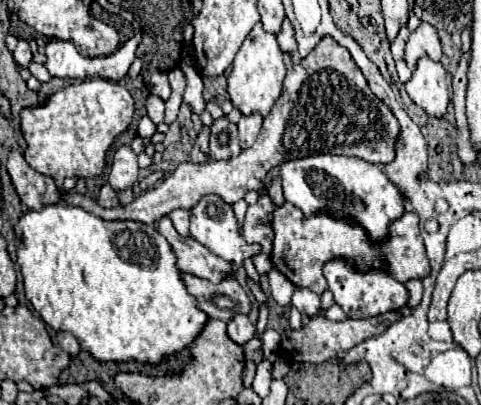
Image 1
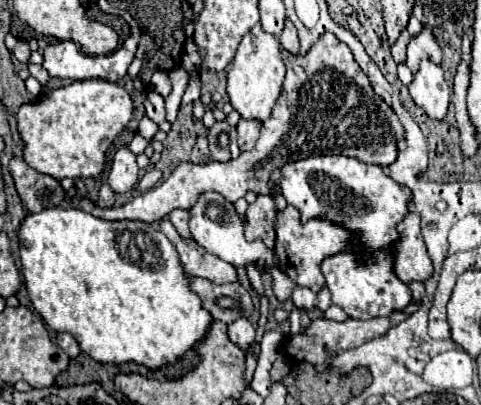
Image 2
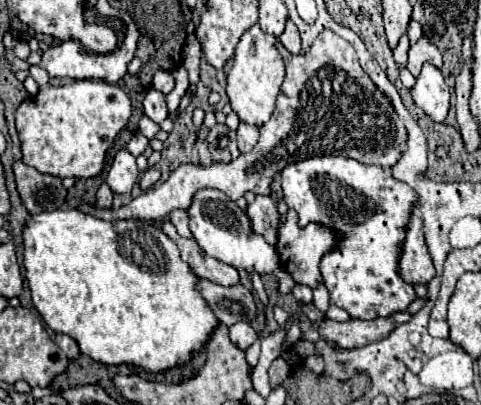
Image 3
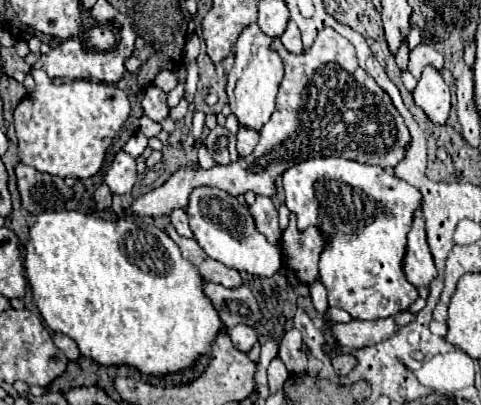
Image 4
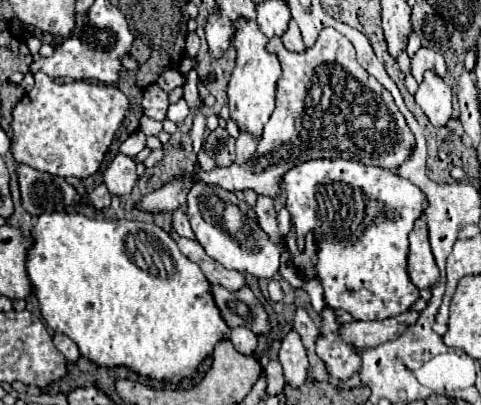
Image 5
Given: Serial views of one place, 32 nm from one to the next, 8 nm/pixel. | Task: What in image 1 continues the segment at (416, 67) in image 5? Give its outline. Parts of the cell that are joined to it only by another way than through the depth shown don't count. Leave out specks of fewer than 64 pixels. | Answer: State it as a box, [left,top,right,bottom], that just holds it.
[404,22,442,70]

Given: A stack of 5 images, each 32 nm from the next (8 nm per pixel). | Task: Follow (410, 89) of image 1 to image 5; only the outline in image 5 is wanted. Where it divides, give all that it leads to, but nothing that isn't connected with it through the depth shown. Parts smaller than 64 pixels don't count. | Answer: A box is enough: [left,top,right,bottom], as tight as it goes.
[414,72,452,126]

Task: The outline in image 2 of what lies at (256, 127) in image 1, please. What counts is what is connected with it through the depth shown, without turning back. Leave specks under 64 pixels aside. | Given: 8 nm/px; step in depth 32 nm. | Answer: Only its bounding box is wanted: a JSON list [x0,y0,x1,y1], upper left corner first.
[236,120,260,150]

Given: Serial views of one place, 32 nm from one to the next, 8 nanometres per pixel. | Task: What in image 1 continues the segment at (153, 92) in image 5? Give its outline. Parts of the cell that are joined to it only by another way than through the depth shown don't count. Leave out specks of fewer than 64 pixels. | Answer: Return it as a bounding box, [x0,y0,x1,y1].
[146,94,164,116]

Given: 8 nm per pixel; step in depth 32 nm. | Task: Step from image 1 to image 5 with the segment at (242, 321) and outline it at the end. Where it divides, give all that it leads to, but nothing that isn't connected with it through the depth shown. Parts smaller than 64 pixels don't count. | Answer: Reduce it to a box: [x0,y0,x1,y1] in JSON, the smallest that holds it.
[230,328,258,356]

